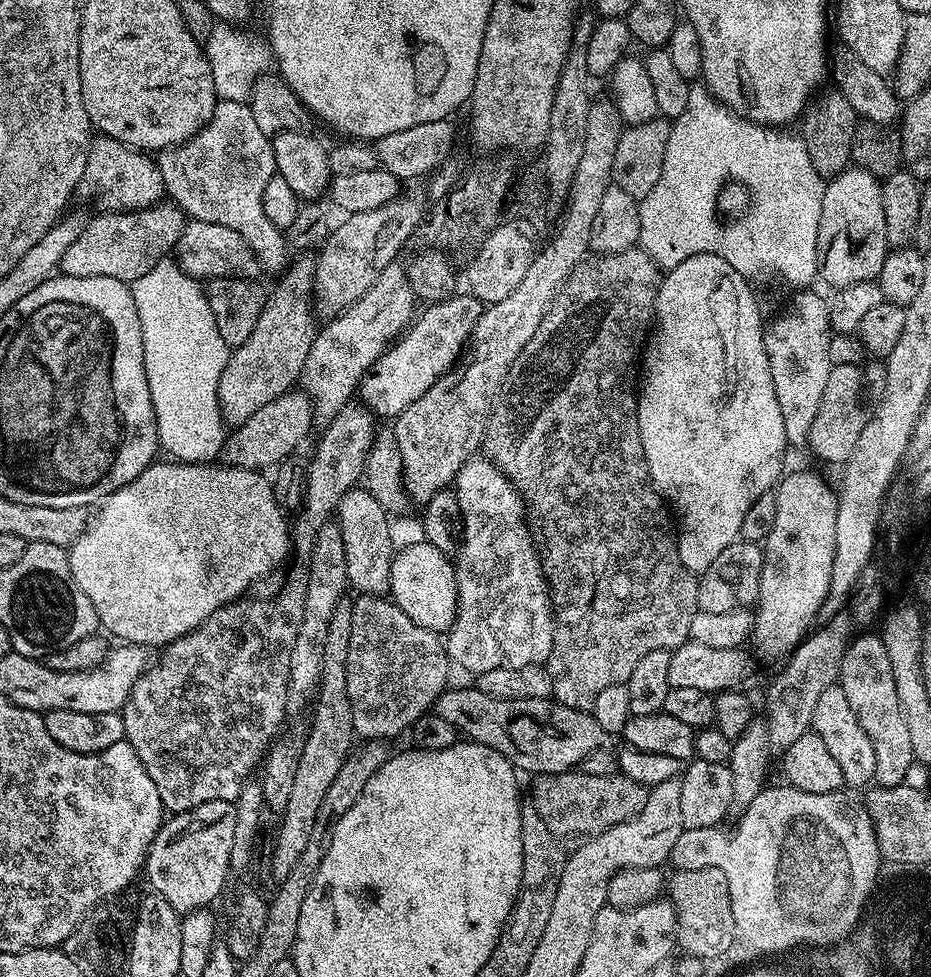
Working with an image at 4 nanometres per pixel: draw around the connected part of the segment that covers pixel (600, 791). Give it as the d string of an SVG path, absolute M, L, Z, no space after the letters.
M559 772L549 776L540 774L532 784L530 802L542 814L542 822L550 834L569 849L575 850L590 838L634 818L646 806L649 789L623 774L595 776L585 772Z

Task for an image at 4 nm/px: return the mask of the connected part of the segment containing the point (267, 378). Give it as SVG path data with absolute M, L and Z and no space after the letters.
M293 259L277 279L281 280L267 293L262 315L254 326L254 334L250 334L242 346L231 349L226 370L222 370L222 378L218 378L218 402L225 425L235 426L246 422L246 418L250 418L250 414L255 414L261 406L266 406L266 402L274 402L274 398L293 391L295 384L292 383L295 380L297 383L303 377L306 358L318 331L318 317L314 311L315 275L315 259Z

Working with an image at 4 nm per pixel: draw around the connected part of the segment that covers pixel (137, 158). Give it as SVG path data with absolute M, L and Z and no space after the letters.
M97 135L88 145L88 161L80 179L79 195L93 196L101 204L99 207L106 212L137 212L139 208L149 208L161 203L166 193L160 166L153 157L151 160L148 156L151 155L147 151L129 148L127 144L119 144L117 140L109 136Z

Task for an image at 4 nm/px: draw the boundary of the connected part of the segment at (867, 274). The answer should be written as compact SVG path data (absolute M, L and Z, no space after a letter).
M849 166L824 185L822 218L818 222L819 279L835 290L854 286L854 282L876 280L882 262L888 257L886 242L886 214L882 210L881 181L871 176L865 168Z

